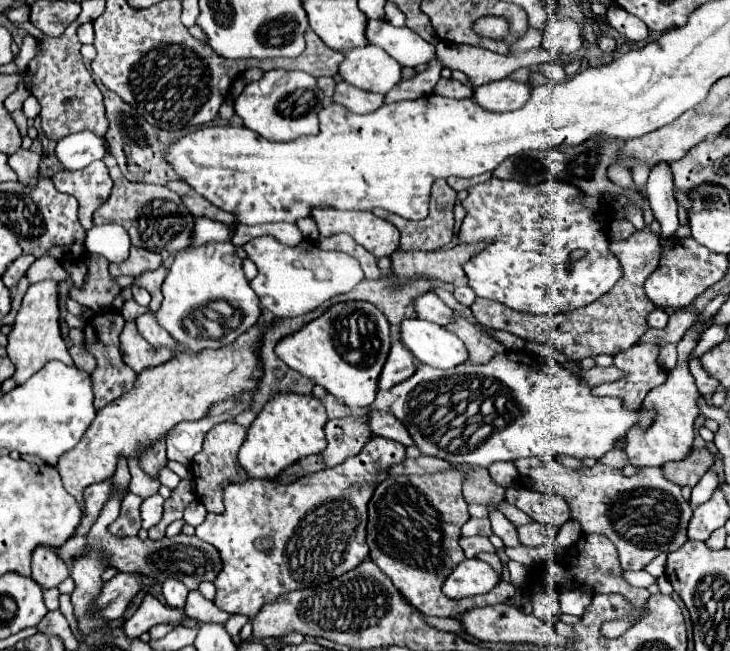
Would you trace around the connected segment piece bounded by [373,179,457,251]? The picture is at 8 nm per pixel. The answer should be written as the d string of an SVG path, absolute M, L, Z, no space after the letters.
M435 181L433 189L431 189L431 205L429 205L429 215L423 221L407 221L401 219L389 211L383 209L373 209L373 213L385 221L391 221L393 225L397 225L397 229L401 231L401 249L403 251L437 251L441 247L445 247L451 239L453 239L453 205L455 205L457 193L443 181Z

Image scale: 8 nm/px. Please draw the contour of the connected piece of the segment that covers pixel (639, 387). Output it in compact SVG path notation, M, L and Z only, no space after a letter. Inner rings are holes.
M649 343L633 345L629 351L617 353L615 367L625 371L627 377L593 387L593 393L621 397L629 409L639 409L645 395L653 387L661 385L667 377L667 373L657 365L655 355L657 355L657 347L649 347Z

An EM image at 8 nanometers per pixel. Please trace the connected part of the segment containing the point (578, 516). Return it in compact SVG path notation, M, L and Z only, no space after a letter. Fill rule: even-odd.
M519 459L515 461L521 479L533 491L551 491L561 495L571 507L571 519L579 521L585 533L601 533L613 541L619 551L621 567L625 571L639 571L657 553L671 553L687 541L687 525L691 517L691 507L681 495L681 487L667 481L661 469L651 469L645 473L641 469L637 475L623 477L619 469L595 463L593 467L567 469L553 459Z

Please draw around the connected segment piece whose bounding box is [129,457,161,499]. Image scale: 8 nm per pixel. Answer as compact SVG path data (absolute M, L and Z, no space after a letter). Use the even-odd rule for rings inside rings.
M129 457L129 469L131 469L131 483L129 483L129 491L147 499L151 495L157 493L159 489L159 481L147 477L147 473L141 469L139 465L139 457Z

